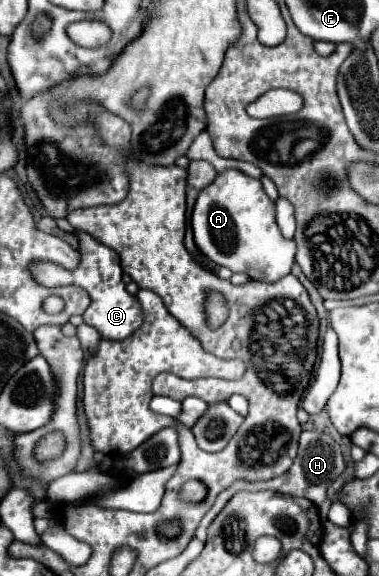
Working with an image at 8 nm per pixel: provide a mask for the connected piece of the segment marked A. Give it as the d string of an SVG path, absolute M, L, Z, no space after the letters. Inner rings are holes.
M226 169L206 185L192 211L192 229L198 249L214 263L230 271L248 273L250 279L278 281L290 273L294 263L296 243L282 237L276 225L274 201L262 189L262 183L238 169Z

